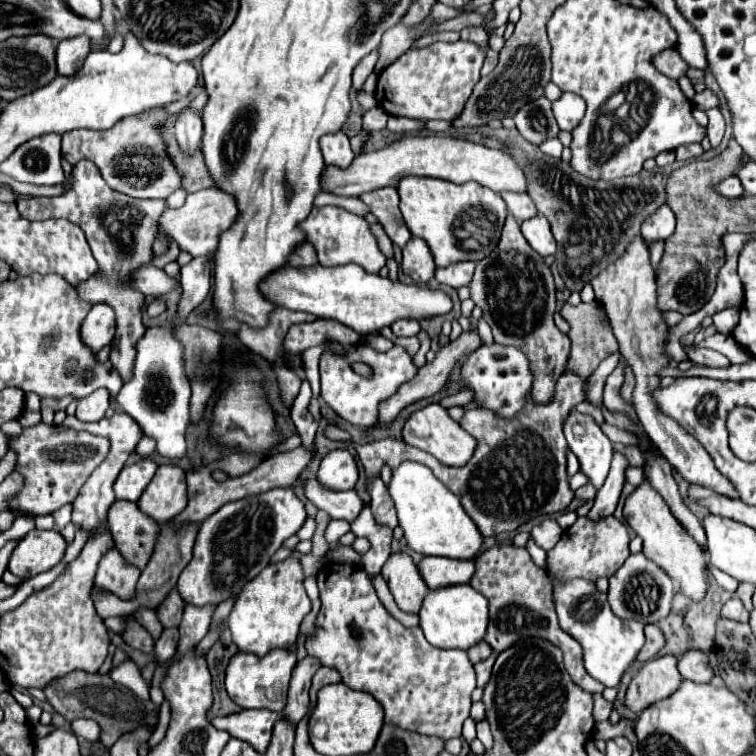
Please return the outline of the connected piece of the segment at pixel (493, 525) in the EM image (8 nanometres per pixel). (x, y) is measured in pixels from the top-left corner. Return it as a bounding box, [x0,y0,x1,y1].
[354,372,584,536]

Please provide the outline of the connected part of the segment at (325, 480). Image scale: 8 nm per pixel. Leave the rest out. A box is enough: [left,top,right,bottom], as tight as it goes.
[318,450,358,492]

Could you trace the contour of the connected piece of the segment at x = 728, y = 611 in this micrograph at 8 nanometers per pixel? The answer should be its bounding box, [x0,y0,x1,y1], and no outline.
[722,596,750,622]

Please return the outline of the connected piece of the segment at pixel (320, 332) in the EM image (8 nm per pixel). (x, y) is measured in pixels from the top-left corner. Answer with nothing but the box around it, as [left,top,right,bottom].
[284,320,360,352]

